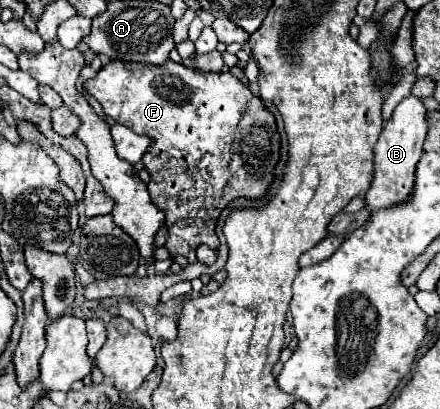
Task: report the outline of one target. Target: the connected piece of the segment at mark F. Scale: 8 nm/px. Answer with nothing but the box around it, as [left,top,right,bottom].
[84,61,280,263]

